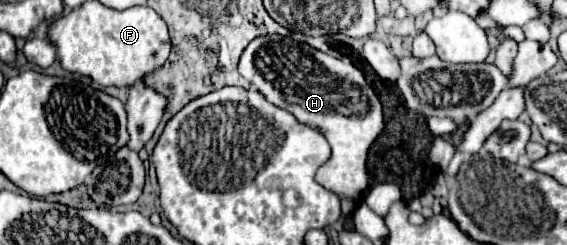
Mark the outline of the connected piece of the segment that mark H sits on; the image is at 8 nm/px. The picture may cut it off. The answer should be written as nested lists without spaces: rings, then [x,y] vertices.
[[[278,34],[254,38],[244,50],[238,70],[274,106],[288,110],[328,140],[332,154],[318,168],[316,182],[338,196],[360,200],[368,188],[368,150],[384,128],[382,104],[368,86],[362,70],[358,70],[350,58],[332,58],[308,44],[300,48],[292,38]]]

